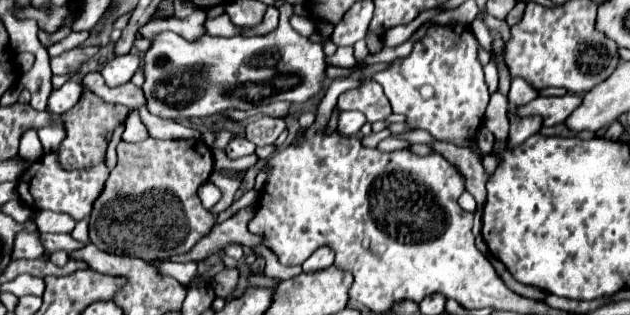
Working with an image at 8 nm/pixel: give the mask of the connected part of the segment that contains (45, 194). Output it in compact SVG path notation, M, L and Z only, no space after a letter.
M46 153L42 155L42 159L34 161L20 177L18 183L18 193L24 199L24 203L32 209L38 211L64 211L70 213L76 221L84 219L90 215L92 211L92 203L96 201L96 197L102 193L104 183L108 179L108 169L106 165L98 165L94 169L86 169L86 171L64 171L58 165L58 157L56 153Z

